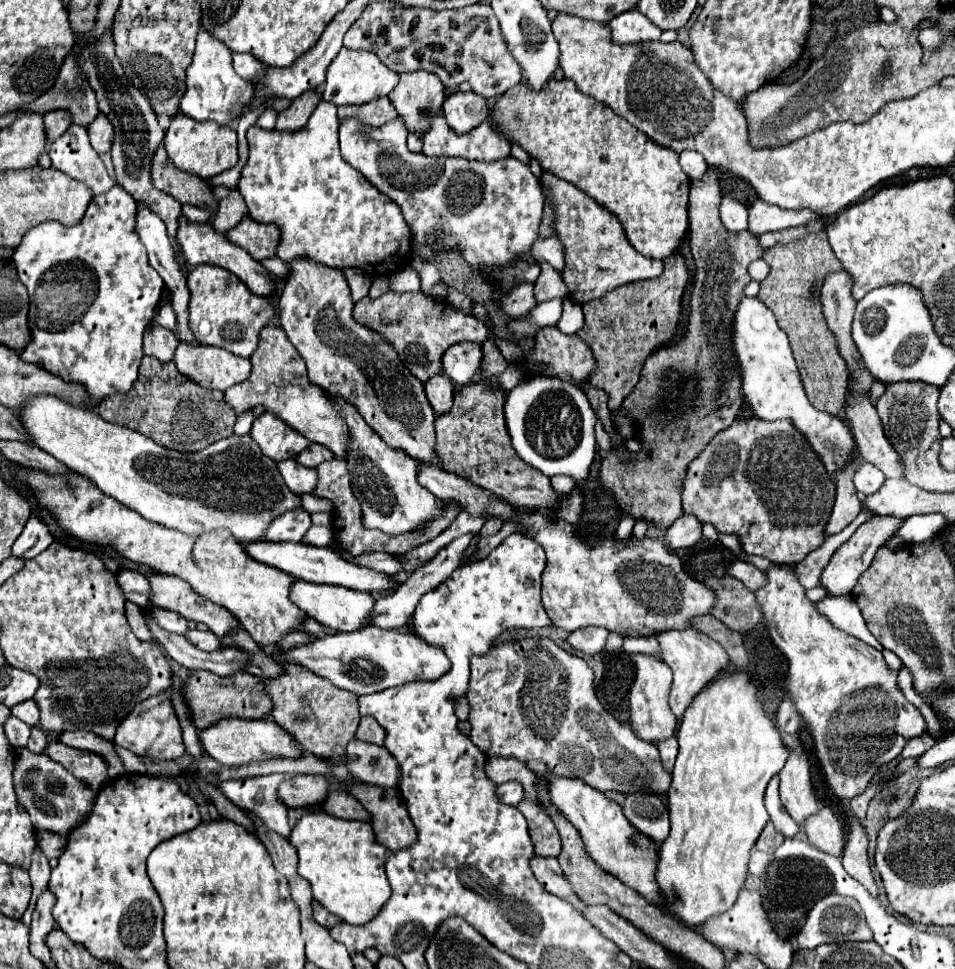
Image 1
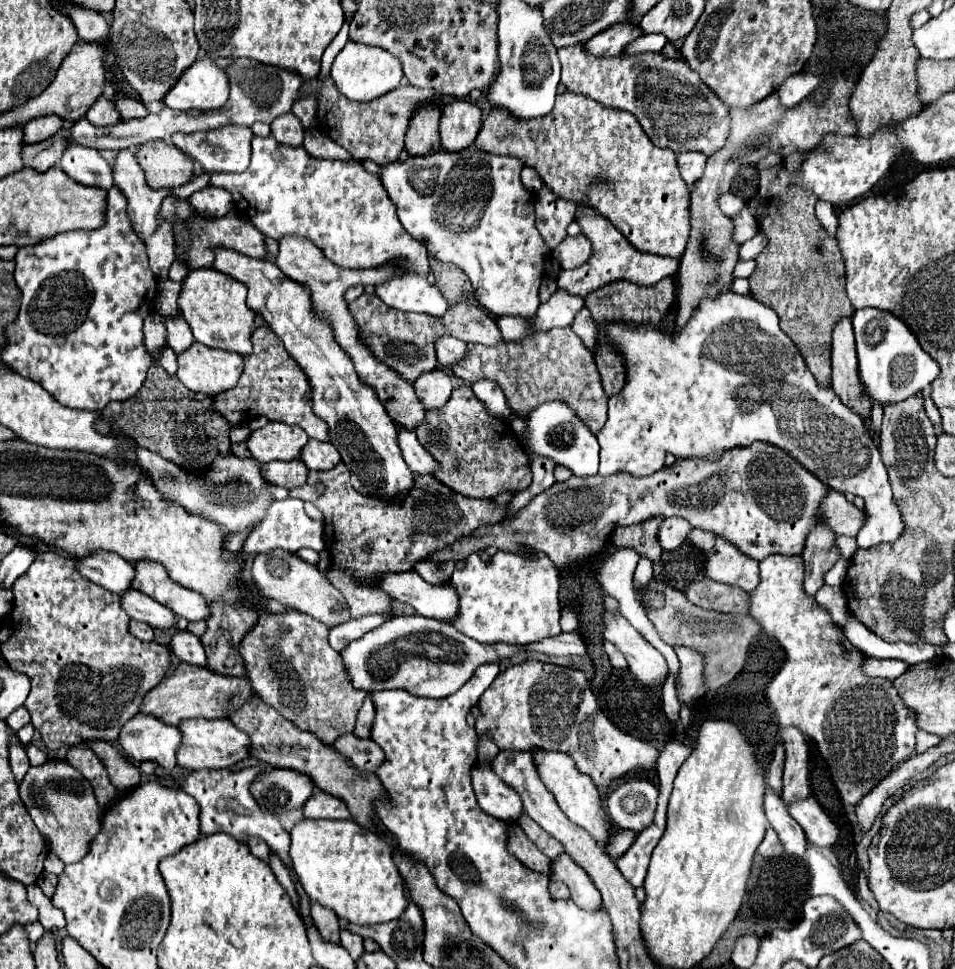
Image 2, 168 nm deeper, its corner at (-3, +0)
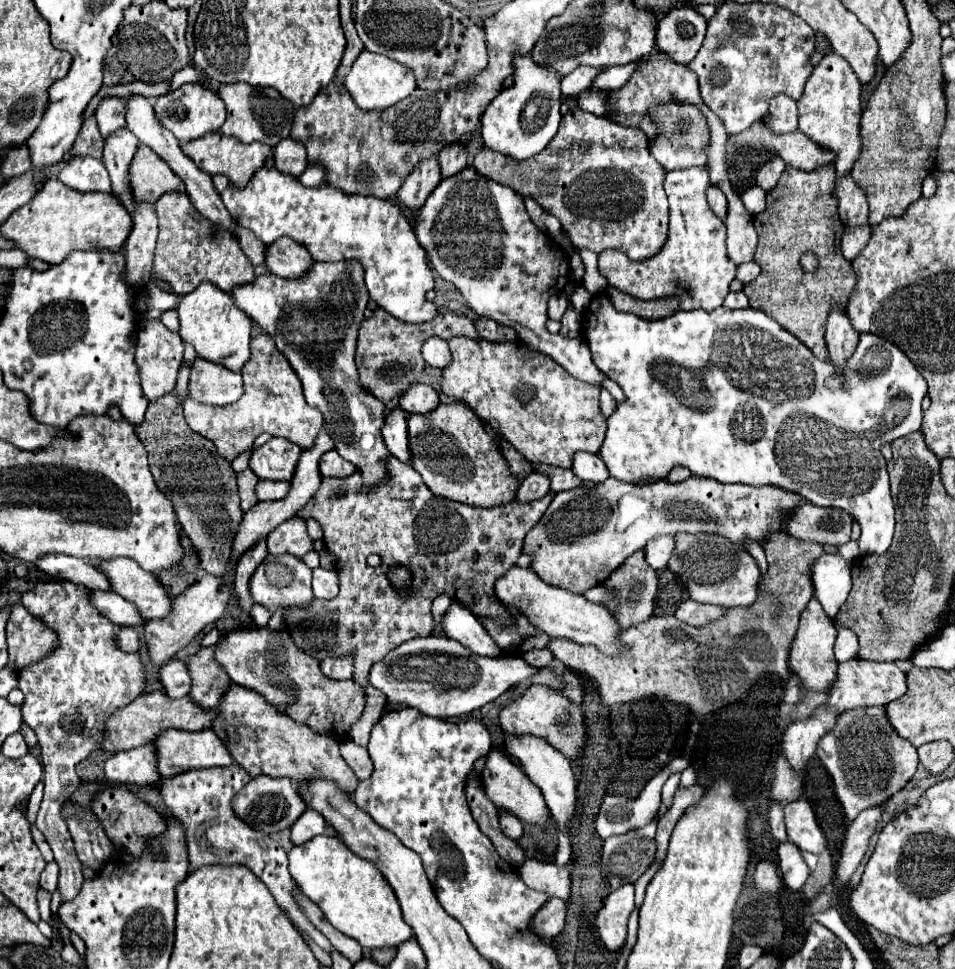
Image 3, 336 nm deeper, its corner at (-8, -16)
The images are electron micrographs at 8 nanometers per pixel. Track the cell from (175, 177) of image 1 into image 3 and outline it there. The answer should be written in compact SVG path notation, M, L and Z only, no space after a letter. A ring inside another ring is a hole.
M148 146L136 150L130 172L136 202L156 202L164 192L176 192L182 188L182 178L176 176Z

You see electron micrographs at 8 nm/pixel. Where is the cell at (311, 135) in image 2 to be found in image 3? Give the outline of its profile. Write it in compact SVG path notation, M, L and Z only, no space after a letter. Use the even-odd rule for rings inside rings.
M314 162L312 166L308 166L300 176L300 182L304 186L322 186L324 180L326 180L326 168L322 168L320 162Z

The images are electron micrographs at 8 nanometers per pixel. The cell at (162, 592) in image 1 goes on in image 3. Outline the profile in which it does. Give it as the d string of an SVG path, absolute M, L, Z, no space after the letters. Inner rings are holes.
M112 560L112 564L100 564L112 578L112 588L126 600L134 602L140 608L144 620L164 618L172 610L174 596L160 584L156 576L140 572L132 560Z

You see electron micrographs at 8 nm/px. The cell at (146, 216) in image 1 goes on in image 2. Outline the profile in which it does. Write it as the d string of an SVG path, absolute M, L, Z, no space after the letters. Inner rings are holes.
M119 150L113 164L115 186L127 198L127 214L133 230L141 240L147 240L157 230L157 212L165 196L177 194L175 190L153 190L147 186L143 170L131 150Z

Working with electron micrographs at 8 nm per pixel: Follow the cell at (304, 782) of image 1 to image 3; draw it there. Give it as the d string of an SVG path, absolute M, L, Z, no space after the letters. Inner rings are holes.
M270 776L252 778L236 796L236 800L232 800L232 804L236 808L236 814L244 818L248 826L262 830L266 834L290 828L296 822L296 818L300 818L306 810L306 802L302 800L296 786L288 778L270 778Z

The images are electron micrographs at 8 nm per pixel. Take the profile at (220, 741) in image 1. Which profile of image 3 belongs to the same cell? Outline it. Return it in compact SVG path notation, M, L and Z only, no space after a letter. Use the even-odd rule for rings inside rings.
M166 730L166 732L162 732L162 736L156 738L154 746L158 750L160 774L166 776L166 778L174 778L174 776L178 776L182 772L196 770L196 768L214 768L214 766L226 768L226 766L234 764L228 748L224 748L220 738L212 730L200 730L200 732Z

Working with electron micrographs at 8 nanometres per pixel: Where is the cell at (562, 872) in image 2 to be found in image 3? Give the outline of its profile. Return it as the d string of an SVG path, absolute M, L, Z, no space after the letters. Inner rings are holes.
M526 860L518 868L520 878L534 890L546 892L548 896L562 898L564 902L570 902L570 890L572 890L572 876L570 870L556 864L544 864L540 860Z

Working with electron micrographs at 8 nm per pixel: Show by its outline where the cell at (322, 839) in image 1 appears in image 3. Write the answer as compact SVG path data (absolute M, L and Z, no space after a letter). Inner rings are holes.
M316 836L288 852L290 874L304 896L322 910L324 918L342 934L358 940L362 948L394 948L414 936L404 922L398 898L378 868L356 856L338 836Z

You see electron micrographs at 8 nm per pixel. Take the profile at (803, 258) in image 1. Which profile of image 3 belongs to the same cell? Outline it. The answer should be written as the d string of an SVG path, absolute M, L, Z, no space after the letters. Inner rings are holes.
M832 164L808 172L786 166L778 186L768 192L766 210L754 216L754 228L760 238L754 260L762 266L762 274L744 286L744 294L752 308L774 318L820 360L826 360L828 356L824 340L828 314L834 304L838 304L840 310L846 308L848 298L856 288L854 270L840 252L844 222L836 212L836 198L832 196L834 178L836 172ZM806 252L816 256L816 272L804 272L800 258Z

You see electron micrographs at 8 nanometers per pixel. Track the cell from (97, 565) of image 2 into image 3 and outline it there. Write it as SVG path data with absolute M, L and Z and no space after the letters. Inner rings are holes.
M48 554L40 558L36 566L50 578L60 578L60 580L68 580L74 584L82 584L88 590L102 590L102 592L112 590L108 576L100 572L100 568L96 568L94 564L88 564L80 558L72 558L66 554Z

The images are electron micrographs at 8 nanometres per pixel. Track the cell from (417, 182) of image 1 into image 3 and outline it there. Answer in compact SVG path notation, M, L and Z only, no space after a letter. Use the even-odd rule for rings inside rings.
M464 168L450 178L442 178L426 202L414 212L414 234L420 246L426 250L432 268L462 292L468 306L478 316L490 318L502 326L510 326L516 330L518 340L524 346L528 344L528 348L544 352L562 364L572 376L584 382L600 384L602 372L592 364L588 344L580 338L562 338L546 330L546 302L552 294L560 294L570 282L568 258L562 250L558 250L558 244L530 220L524 200L518 192L514 192L510 186L488 180L474 168Z

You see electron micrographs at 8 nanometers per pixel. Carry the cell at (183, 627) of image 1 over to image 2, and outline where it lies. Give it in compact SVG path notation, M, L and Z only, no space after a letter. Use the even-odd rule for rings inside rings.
M129 588L127 592L123 592L123 596L119 596L123 610L129 614L129 618L139 620L139 622L147 622L153 628L171 628L175 626L175 614L161 606L159 602L155 602L153 598L149 598L147 594Z

